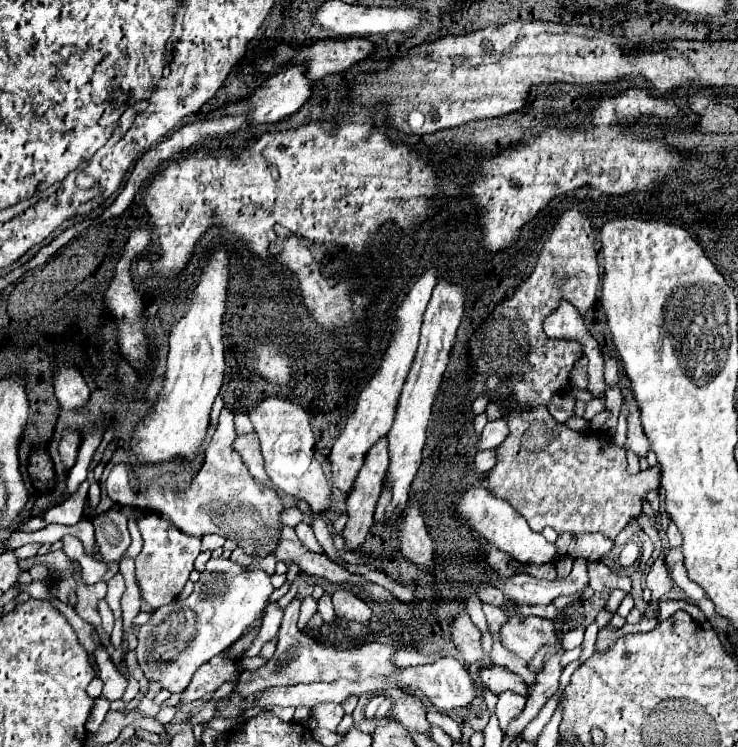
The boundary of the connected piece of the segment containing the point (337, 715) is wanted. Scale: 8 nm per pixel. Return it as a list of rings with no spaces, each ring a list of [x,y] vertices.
[[[318,703],[312,709],[312,719],[318,723],[318,727],[336,731],[336,725],[342,721],[344,709],[338,703]]]

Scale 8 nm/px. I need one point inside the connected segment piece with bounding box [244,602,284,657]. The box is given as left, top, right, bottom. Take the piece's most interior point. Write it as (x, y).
(273, 616)

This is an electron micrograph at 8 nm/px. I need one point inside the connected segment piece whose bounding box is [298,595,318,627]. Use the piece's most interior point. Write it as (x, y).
(309, 604)

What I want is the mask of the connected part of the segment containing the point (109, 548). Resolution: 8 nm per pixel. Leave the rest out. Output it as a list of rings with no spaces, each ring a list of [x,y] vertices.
[[[108,509],[92,515],[94,537],[100,553],[106,561],[120,561],[130,547],[130,533],[126,527],[126,515],[118,509]]]

